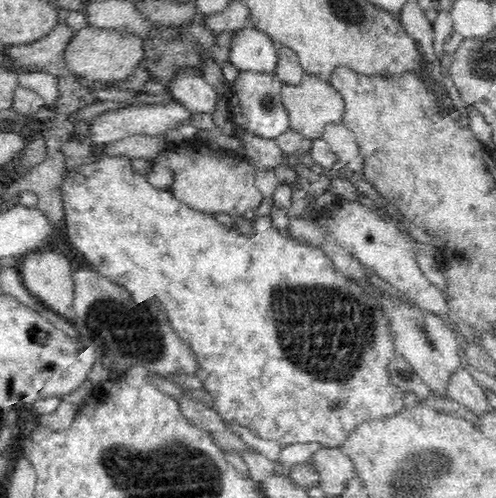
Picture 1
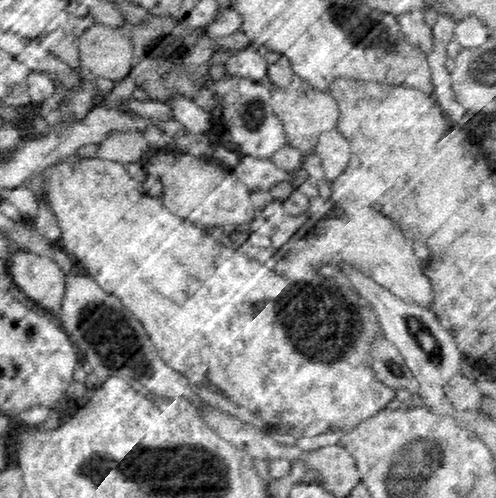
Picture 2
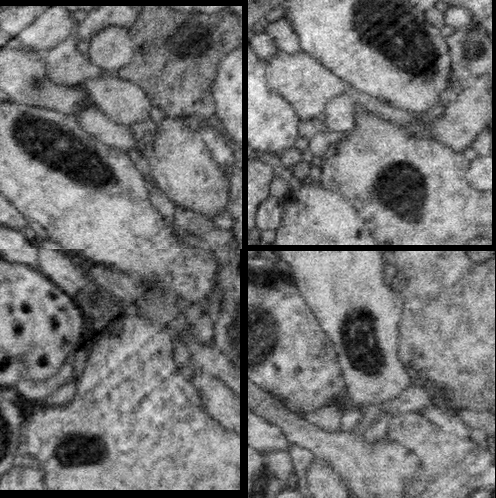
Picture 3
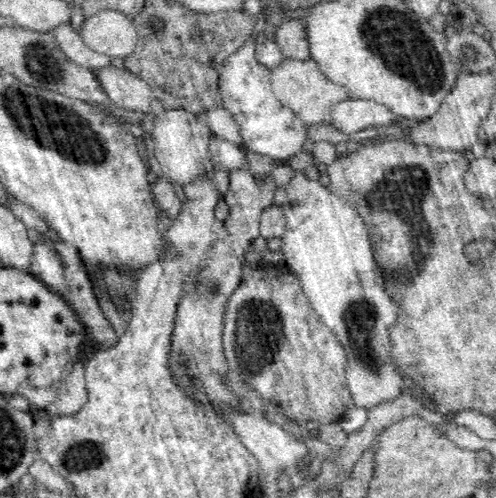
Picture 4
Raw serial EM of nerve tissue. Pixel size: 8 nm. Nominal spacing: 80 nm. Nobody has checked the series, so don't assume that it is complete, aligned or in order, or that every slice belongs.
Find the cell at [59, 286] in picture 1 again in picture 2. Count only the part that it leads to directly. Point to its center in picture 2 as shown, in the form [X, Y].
[42, 281]

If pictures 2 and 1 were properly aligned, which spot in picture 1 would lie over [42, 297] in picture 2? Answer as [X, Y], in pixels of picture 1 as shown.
[44, 293]

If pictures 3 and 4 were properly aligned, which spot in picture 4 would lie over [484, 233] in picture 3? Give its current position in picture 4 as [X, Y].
[484, 235]

